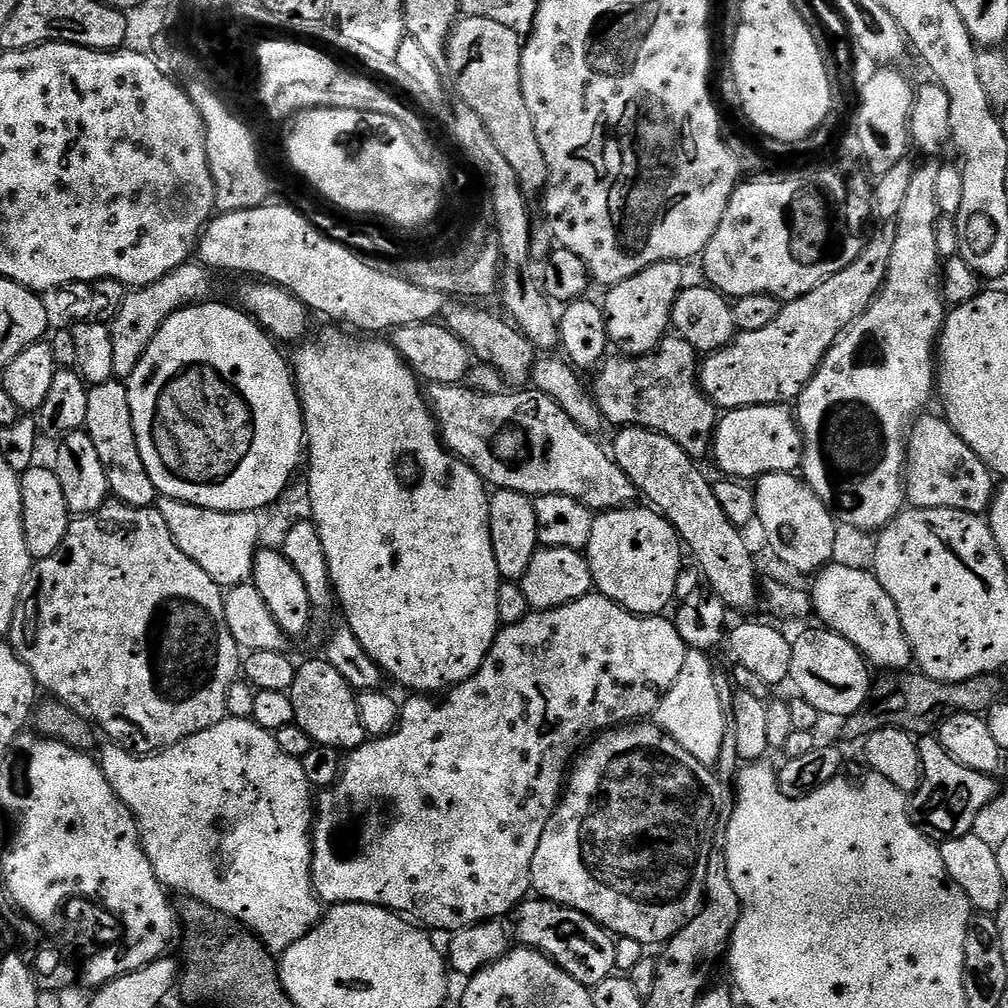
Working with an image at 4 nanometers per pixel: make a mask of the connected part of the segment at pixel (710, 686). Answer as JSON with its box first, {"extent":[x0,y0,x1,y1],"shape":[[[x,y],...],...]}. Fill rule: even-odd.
{"extent":[654,650,728,766],"shape":[[[689,650],[686,654],[686,662],[682,662],[682,670],[674,686],[660,699],[654,713],[654,723],[682,750],[694,754],[698,762],[712,766],[720,757],[720,747],[725,738],[725,730],[728,725],[722,716],[721,701],[714,687],[713,661],[708,660],[709,653],[704,650]]]}

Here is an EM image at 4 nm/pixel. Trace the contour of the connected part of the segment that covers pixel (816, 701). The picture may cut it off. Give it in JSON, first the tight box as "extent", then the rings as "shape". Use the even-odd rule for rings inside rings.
{"extent":[790,626,874,717],"shape":[[[823,626],[815,627],[792,640],[792,657],[790,658],[792,675],[790,684],[793,684],[800,691],[797,692],[799,699],[810,702],[810,706],[814,706],[825,717],[850,717],[864,705],[869,692],[872,690],[874,680],[873,677],[868,677],[868,672],[870,673],[869,665],[864,657],[860,655],[859,650],[850,642],[846,642],[846,638],[842,638],[836,632],[831,632],[829,628]]]}

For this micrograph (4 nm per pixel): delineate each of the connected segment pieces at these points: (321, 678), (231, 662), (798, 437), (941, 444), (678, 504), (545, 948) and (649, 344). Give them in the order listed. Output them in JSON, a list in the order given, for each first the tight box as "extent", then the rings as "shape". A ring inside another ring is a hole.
[{"extent":[290,658,366,754],"shape":[[[317,658],[301,663],[296,669],[290,695],[294,702],[295,724],[310,734],[313,745],[334,748],[341,754],[353,752],[364,745],[366,733],[362,718],[358,718],[357,693],[327,660]]]},{"extent":[10,498,242,754],"shape":[[[115,498],[109,499],[97,512],[75,517],[68,525],[66,538],[62,538],[62,546],[58,546],[58,550],[54,550],[50,558],[42,558],[33,563],[16,603],[10,643],[18,658],[22,658],[26,666],[30,666],[30,674],[34,674],[37,685],[43,691],[45,688],[51,699],[59,700],[82,719],[95,725],[101,733],[104,731],[111,743],[137,754],[155,754],[163,748],[182,742],[182,738],[190,738],[190,734],[198,734],[222,722],[229,715],[227,691],[242,672],[242,649],[236,643],[234,634],[230,634],[230,626],[226,626],[224,592],[220,585],[214,582],[214,578],[210,578],[210,574],[206,574],[206,570],[202,570],[202,566],[190,562],[190,558],[186,558],[186,554],[178,550],[170,534],[170,526],[166,526],[166,518],[162,518],[155,507],[135,508]]]},{"extent":[711,404,804,482],"shape":[[[755,404],[749,408],[733,408],[725,411],[723,415],[716,421],[716,433],[712,435],[711,459],[716,459],[716,464],[721,468],[723,475],[728,478],[739,478],[744,482],[752,482],[766,474],[774,474],[775,472],[791,472],[795,473],[804,462],[804,435],[800,433],[800,423],[796,421],[795,411],[791,407],[783,404]]]},{"extent":[904,414,993,513],"shape":[[[924,414],[913,423],[908,434],[904,470],[904,495],[913,508],[957,508],[963,512],[987,513],[992,507],[993,472],[962,442],[943,415]]]},{"extent":[610,428,762,609],"shape":[[[620,428],[617,431],[616,441],[610,444],[610,455],[624,473],[626,478],[635,486],[641,497],[645,496],[647,503],[655,508],[661,516],[665,516],[672,527],[676,529],[676,535],[692,551],[691,558],[698,565],[703,579],[709,584],[711,591],[729,609],[752,608],[762,596],[761,581],[756,581],[756,560],[744,541],[745,533],[734,527],[730,518],[726,518],[726,510],[718,506],[718,498],[714,498],[712,489],[713,481],[707,480],[702,473],[696,469],[697,461],[687,456],[670,438],[662,434],[650,431],[649,428]]]},{"extent":[510,898,617,990],"shape":[[[525,898],[516,905],[511,913],[510,932],[517,945],[543,952],[570,978],[584,984],[590,990],[598,982],[617,971],[615,964],[616,943],[613,933],[602,925],[594,923],[586,914],[555,904],[543,898]]]},{"extent":[602,260,685,356],"shape":[[[679,260],[658,262],[622,282],[611,285],[602,299],[604,317],[608,320],[608,339],[617,353],[625,356],[644,356],[653,352],[660,341],[669,335],[672,307],[676,295],[685,287],[685,265]]]}]

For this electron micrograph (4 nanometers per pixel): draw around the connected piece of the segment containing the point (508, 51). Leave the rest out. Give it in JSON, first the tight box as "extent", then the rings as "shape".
{"extent":[447,16,548,198],"shape":[[[464,16],[457,19],[448,36],[447,71],[456,79],[459,99],[486,122],[498,154],[510,162],[525,197],[532,198],[539,197],[547,188],[548,167],[542,146],[538,146],[538,134],[534,134],[534,118],[530,118],[526,98],[522,98],[521,47],[522,38],[514,30],[499,22],[490,22],[490,18]]]}

